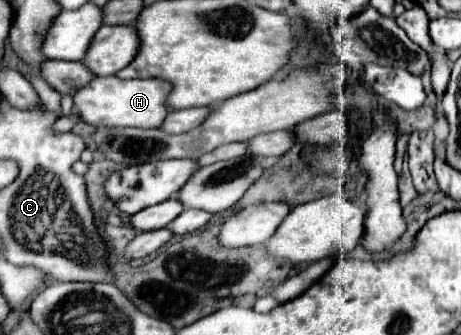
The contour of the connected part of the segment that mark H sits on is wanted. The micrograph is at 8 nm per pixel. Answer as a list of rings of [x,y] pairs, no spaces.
[[[95,77],[91,83],[81,87],[73,95],[73,109],[81,117],[83,123],[89,123],[93,127],[159,127],[169,113],[165,107],[165,97],[169,93],[169,83],[161,79],[129,79],[123,81],[119,77]]]

